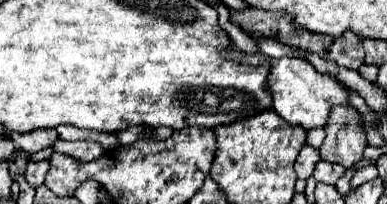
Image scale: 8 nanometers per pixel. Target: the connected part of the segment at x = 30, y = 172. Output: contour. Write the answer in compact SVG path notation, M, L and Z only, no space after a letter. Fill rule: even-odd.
M44 160L44 162L28 162L28 168L26 168L26 180L30 186L40 186L44 184L44 178L46 178L46 172L50 168L50 162Z

